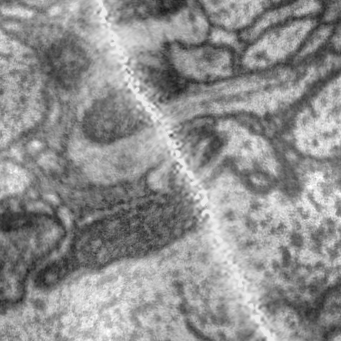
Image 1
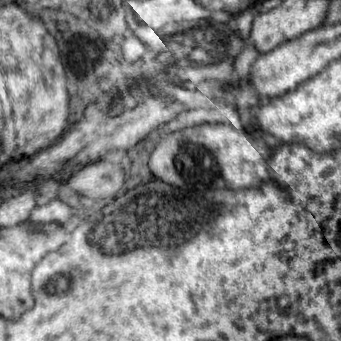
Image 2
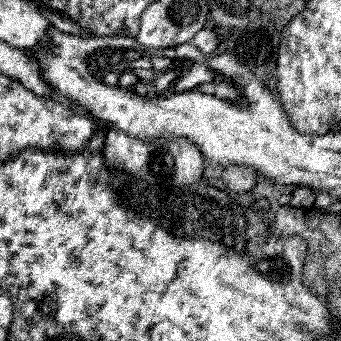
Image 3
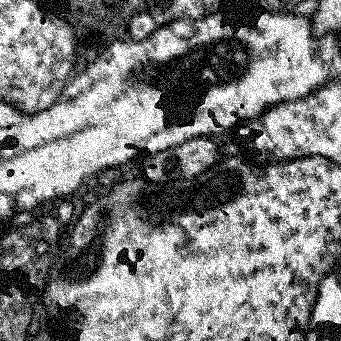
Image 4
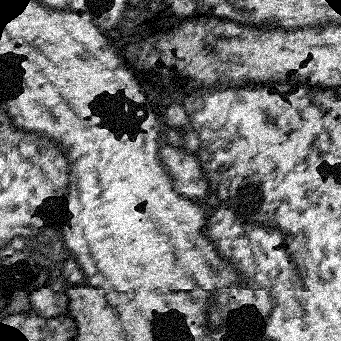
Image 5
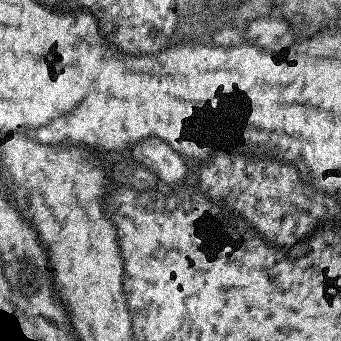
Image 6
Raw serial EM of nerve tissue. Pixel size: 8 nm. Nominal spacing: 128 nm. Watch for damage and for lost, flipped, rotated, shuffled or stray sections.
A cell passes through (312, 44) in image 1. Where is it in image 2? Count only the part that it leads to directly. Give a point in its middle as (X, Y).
(338, 11)

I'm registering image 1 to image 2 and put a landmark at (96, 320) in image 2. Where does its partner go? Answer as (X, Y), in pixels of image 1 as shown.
(82, 326)

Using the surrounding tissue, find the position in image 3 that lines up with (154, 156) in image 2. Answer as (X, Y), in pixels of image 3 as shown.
(195, 154)

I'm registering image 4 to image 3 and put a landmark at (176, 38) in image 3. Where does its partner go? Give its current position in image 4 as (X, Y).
(167, 27)

